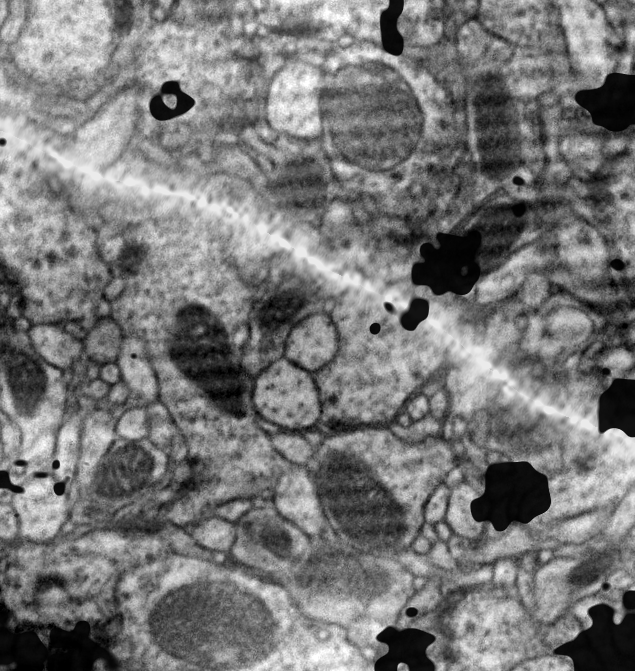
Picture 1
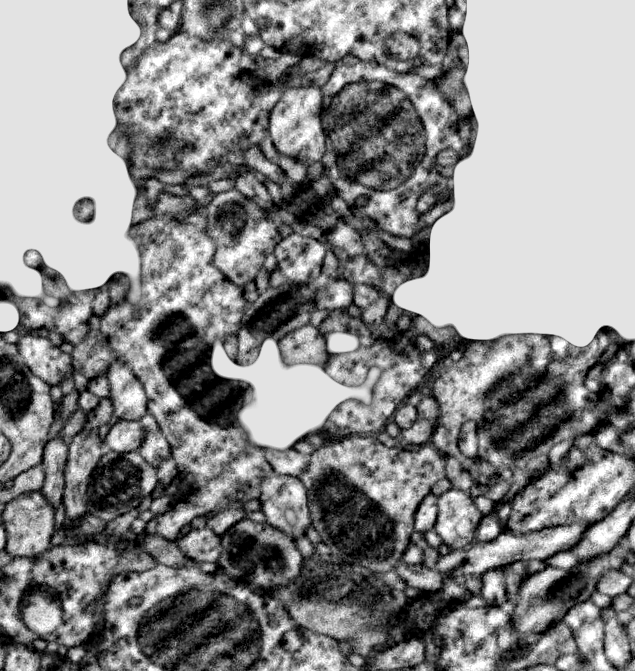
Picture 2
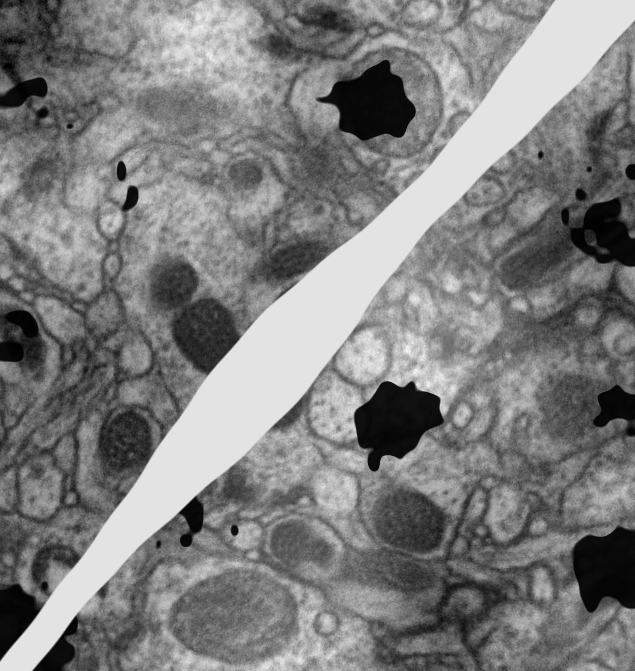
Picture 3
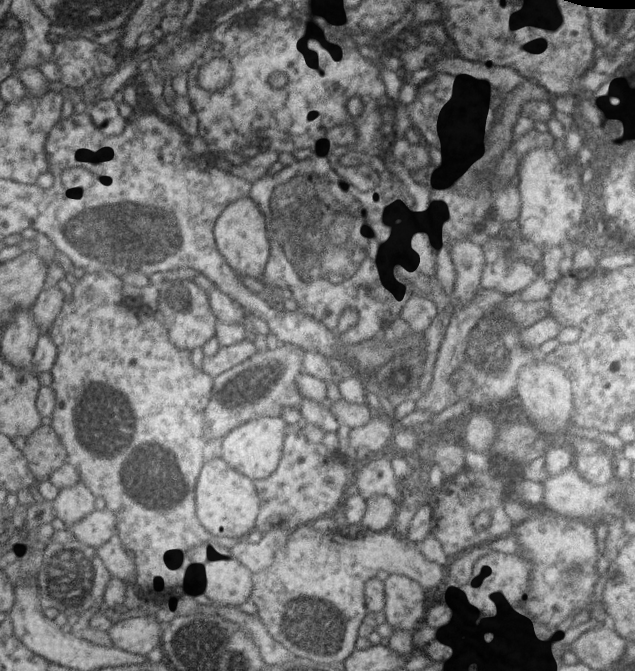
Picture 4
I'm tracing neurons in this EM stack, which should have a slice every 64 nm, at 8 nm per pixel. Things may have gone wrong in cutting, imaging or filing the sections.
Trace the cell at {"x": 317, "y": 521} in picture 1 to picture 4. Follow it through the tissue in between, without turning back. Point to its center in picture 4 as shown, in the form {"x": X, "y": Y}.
{"x": 220, "y": 575}

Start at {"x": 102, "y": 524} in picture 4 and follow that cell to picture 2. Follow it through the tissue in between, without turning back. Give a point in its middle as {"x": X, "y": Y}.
{"x": 127, "y": 436}

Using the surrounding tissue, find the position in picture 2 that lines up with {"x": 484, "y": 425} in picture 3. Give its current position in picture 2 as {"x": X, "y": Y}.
{"x": 430, "y": 426}

